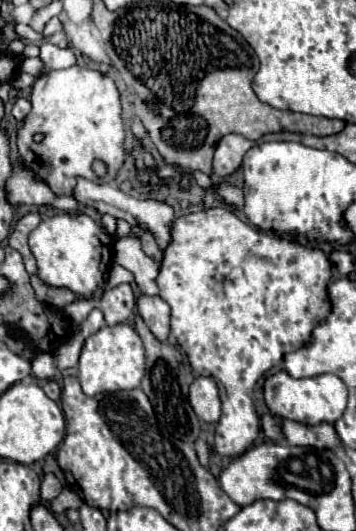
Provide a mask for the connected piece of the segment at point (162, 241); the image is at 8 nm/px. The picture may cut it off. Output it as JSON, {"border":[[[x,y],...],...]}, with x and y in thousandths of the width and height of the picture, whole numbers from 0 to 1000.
{"border":[[[228,337],[216,341],[216,356],[205,363],[205,371],[228,382],[228,386],[244,386],[244,390],[261,390],[272,394],[278,401],[306,401],[329,412],[351,412],[368,427],[390,427],[402,435],[419,435],[430,439],[441,461],[452,469],[463,469],[475,458],[480,458],[480,424],[486,424],[486,394],[469,386],[469,382],[447,382],[447,379],[424,379],[424,375],[379,375],[368,371],[362,363],[346,363],[334,352],[323,348],[306,348],[306,345],[289,345],[289,348],[272,348],[261,341],[244,341],[244,337]]]}

